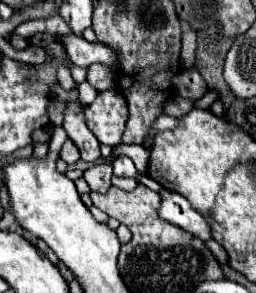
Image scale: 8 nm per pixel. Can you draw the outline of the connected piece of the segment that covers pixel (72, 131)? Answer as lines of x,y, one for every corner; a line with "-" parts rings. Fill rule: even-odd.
69,103
67,105
63,127
65,127
69,139
77,145
83,161
93,163
93,161
97,161
101,157
99,141
89,131
89,127
85,125
85,121
83,121
83,107
79,107
79,103

